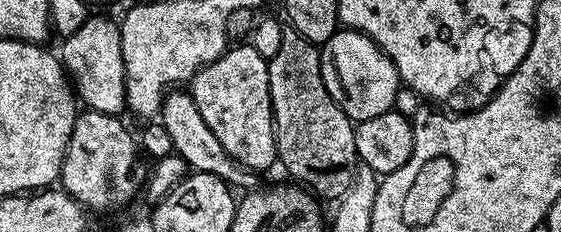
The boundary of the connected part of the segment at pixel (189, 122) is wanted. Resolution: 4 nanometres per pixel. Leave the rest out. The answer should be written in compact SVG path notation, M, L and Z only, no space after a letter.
M172 88L164 96L161 123L165 127L165 131L169 131L169 139L173 139L174 156L181 158L188 170L217 175L226 185L232 186L236 190L251 191L260 184L258 172L243 168L239 162L227 154L225 147L221 147L221 143L217 143L217 135L213 135L213 131L209 131L209 123L205 123L201 111L197 111L197 103L186 88Z

